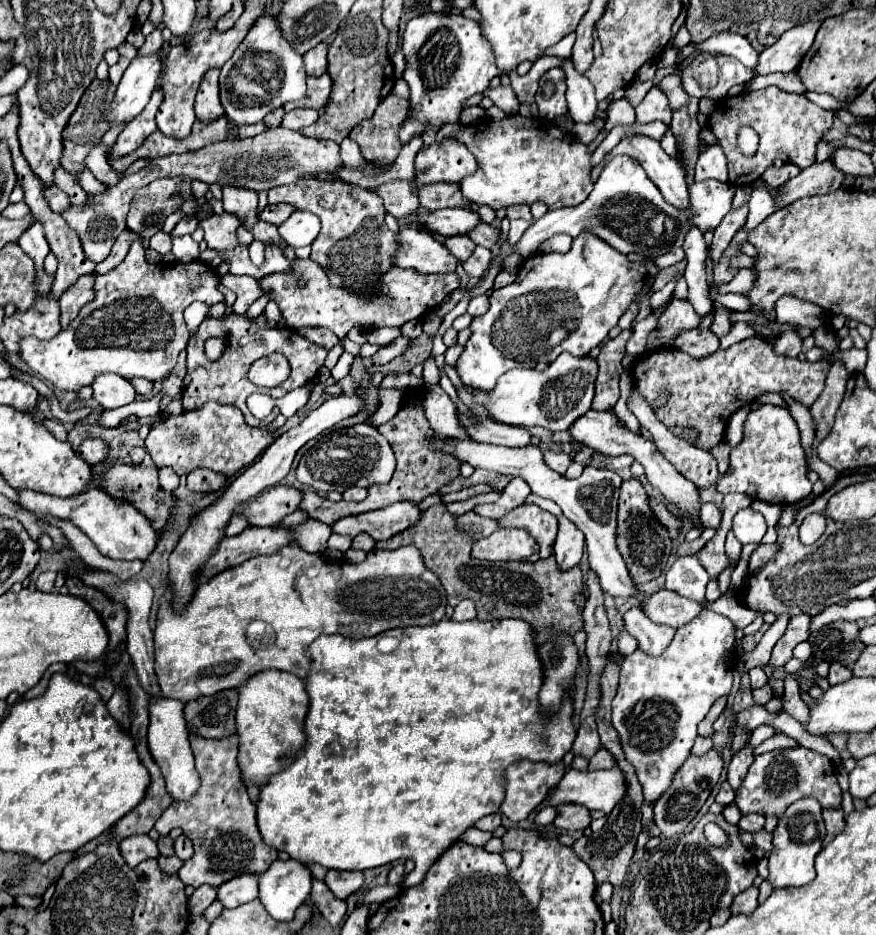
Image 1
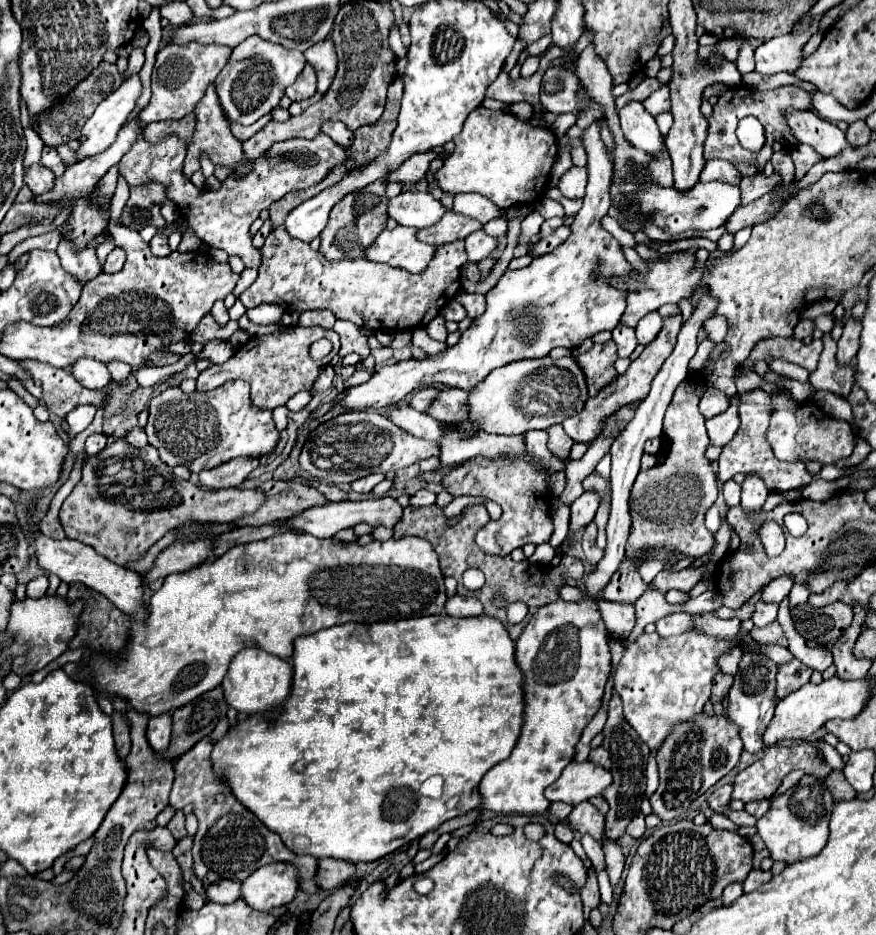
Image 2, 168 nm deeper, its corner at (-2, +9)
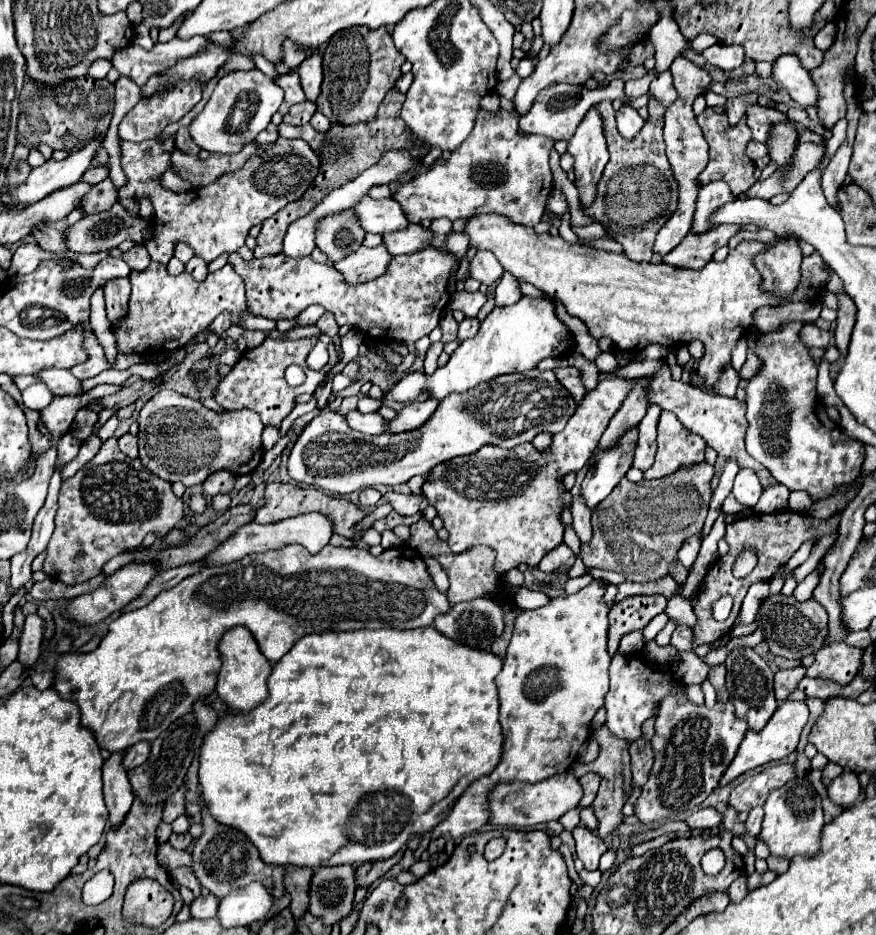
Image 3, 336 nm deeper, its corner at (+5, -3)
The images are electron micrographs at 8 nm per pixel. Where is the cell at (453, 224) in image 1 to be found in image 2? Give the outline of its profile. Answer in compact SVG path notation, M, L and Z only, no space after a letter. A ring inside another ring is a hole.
M404 190L388 200L388 216L400 226L428 228L436 224L446 208L430 194L418 190Z

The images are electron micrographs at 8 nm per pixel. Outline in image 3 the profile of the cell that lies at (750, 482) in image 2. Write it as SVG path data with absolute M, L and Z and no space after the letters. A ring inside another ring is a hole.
M741 468L735 478L735 486L733 486L733 496L737 498L737 502L747 508L755 508L755 504L761 498L761 492L763 488L755 472L751 472L749 468Z

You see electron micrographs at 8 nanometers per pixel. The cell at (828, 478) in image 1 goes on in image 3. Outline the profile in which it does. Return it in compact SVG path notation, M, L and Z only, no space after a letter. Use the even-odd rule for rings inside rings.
M743 336L741 340L737 343L737 346L734 348L731 356L731 364L733 368L739 372L742 368L743 364L747 359L747 336Z

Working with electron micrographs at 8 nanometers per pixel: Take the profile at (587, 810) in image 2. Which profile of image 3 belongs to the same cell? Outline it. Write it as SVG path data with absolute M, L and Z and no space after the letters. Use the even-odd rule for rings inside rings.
M583 824L575 826L573 838L575 838L575 844L577 844L577 856L585 864L585 870L597 870L599 858L607 850L605 842L597 836L597 832L589 830Z

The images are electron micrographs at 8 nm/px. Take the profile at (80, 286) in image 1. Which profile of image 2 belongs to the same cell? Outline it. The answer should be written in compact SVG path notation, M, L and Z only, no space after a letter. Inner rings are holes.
M62 236L56 252L66 272L76 276L80 282L88 282L100 272L100 264L98 264L94 248L96 248L94 242L90 242L86 248L70 248L70 242Z

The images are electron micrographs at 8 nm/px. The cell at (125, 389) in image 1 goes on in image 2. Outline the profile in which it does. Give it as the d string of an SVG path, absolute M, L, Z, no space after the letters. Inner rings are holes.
M90 358L76 360L72 364L72 376L84 386L84 388L94 388L94 390L106 390L112 382L106 364Z

